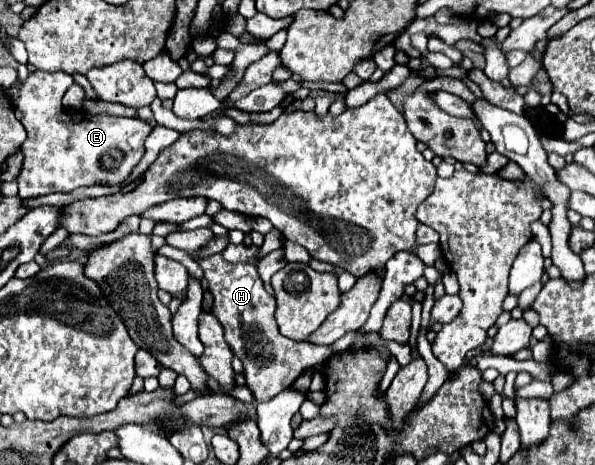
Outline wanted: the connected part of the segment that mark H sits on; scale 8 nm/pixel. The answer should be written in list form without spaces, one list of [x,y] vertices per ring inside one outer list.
[[[221,255],[197,261],[209,281],[209,291],[215,297],[213,315],[225,331],[225,341],[243,363],[245,385],[251,389],[255,401],[269,401],[277,393],[289,389],[293,381],[313,365],[321,365],[333,353],[331,347],[297,343],[283,337],[275,323],[275,299],[265,291],[255,265],[227,263]]]

